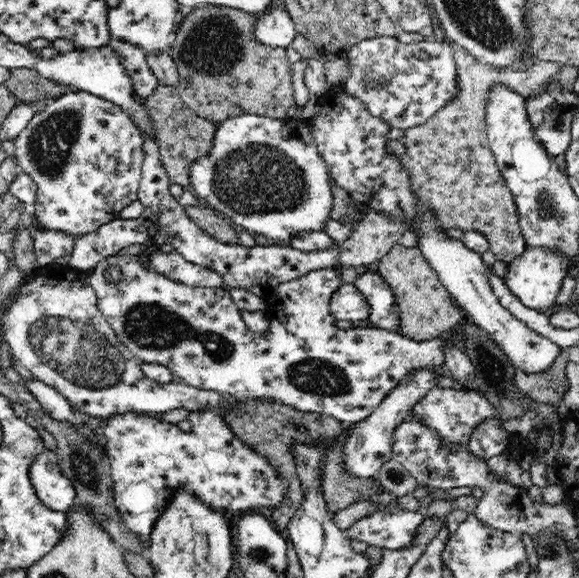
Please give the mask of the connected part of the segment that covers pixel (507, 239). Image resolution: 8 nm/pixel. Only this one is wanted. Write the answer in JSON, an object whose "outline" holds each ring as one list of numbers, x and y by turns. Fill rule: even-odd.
{"outline":[[448,42,453,51,453,58,457,70,457,97,452,102,438,110,429,120,421,126,409,127,404,135,404,146,406,151,400,155,402,165,410,171,410,182,414,196,434,212,438,217,438,223,445,230,451,227,459,227,463,232,480,231,489,241,489,248,495,255,496,260,504,261,506,264,515,260,527,248,525,236,522,235,521,227,518,223,518,207,514,202,514,195,506,187,506,181,500,172,495,161,495,155,489,147,489,140,486,129,486,99,490,89,496,83,504,83,506,87,512,87,523,98,540,95,550,79,556,76,561,69,561,65,555,61,538,61,532,64,528,70,496,70,492,66,482,65,478,59,474,58,470,52,462,49,462,46,454,42]]}

